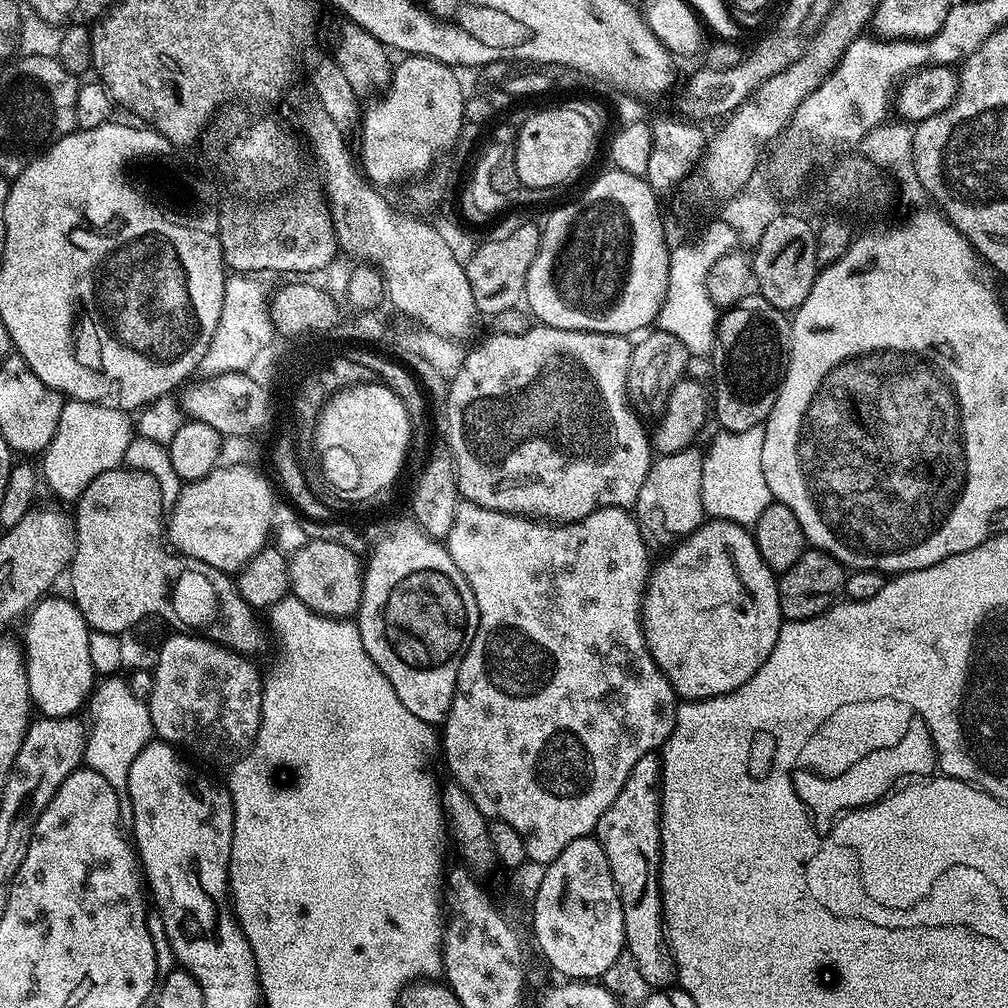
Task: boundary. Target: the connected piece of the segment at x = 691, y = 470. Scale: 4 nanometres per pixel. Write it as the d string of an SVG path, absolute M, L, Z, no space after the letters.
M693 446L678 450L678 454L656 456L646 474L646 482L642 482L642 490L638 490L634 519L653 545L671 545L677 538L690 535L695 528L705 523L706 513L702 506L704 452L698 449Z

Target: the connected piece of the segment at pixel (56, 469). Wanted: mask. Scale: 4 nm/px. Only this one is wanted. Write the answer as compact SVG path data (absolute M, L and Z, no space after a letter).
M65 399L62 418L58 418L58 430L54 430L50 446L42 453L43 483L45 480L60 500L79 500L86 486L90 486L90 482L94 482L98 474L106 474L106 470L114 470L123 465L124 455L133 437L133 417L121 408Z

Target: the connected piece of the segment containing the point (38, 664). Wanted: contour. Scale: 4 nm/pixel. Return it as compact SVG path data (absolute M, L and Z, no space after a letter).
M56 595L39 600L31 609L23 643L26 645L28 681L35 711L48 718L72 718L80 707L85 707L94 689L88 641L90 629L71 599L64 597L63 600Z

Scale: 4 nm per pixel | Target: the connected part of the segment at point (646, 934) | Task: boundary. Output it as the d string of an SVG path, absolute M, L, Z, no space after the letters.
M656 752L640 756L618 798L596 824L595 839L608 854L608 865L622 902L624 947L638 962L649 989L667 990L677 983L676 963L664 931L660 897L660 762Z

